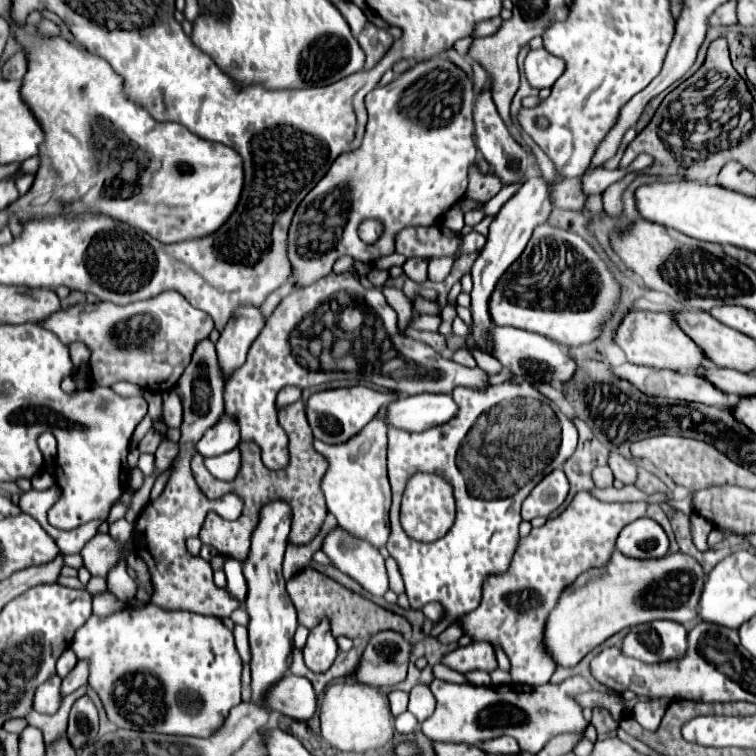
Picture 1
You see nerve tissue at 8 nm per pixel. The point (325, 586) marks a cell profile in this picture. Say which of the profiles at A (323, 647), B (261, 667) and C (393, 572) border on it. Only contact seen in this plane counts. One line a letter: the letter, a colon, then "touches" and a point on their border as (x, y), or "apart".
A: touches (330, 626)
B: touches (291, 603)
C: apart

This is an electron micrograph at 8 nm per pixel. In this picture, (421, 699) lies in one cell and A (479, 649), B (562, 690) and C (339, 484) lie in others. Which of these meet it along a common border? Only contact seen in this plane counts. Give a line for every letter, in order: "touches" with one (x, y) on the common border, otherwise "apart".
A: apart
B: touches (434, 705)
C: apart

